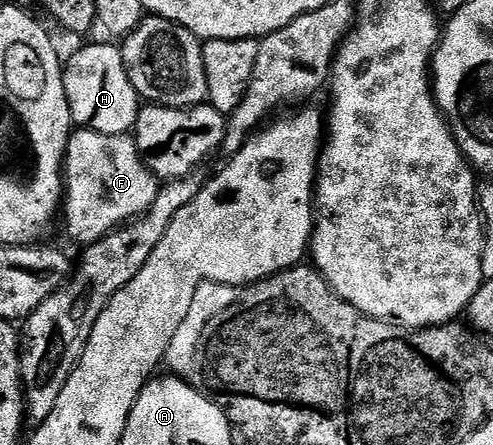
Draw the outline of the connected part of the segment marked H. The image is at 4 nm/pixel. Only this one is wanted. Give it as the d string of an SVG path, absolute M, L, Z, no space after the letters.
M85 46L74 52L63 66L65 95L78 127L100 134L128 135L136 127L139 99L127 76L120 49L113 46Z

